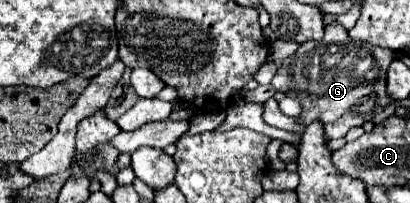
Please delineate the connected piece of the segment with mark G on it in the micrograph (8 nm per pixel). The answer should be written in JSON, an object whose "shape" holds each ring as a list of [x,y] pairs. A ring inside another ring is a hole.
{"shape":[[[339,23],[327,25],[322,41],[315,43],[309,41],[301,45],[291,57],[283,59],[283,65],[279,67],[277,75],[273,77],[273,87],[281,93],[289,93],[291,89],[297,89],[297,99],[301,101],[301,115],[299,117],[285,117],[277,105],[275,99],[267,99],[263,103],[263,121],[271,127],[303,135],[307,125],[313,121],[319,121],[325,131],[325,139],[341,139],[347,135],[347,131],[355,125],[363,125],[365,121],[373,119],[377,113],[385,109],[385,105],[391,101],[385,93],[385,77],[387,77],[387,67],[393,61],[393,51],[383,49],[371,43],[357,43],[350,39],[347,29]],[[331,45],[335,45],[337,53],[341,53],[341,45],[347,45],[349,51],[343,51],[343,57],[337,57],[337,65],[347,65],[347,67],[323,67],[323,57],[325,53],[331,51]]]}

